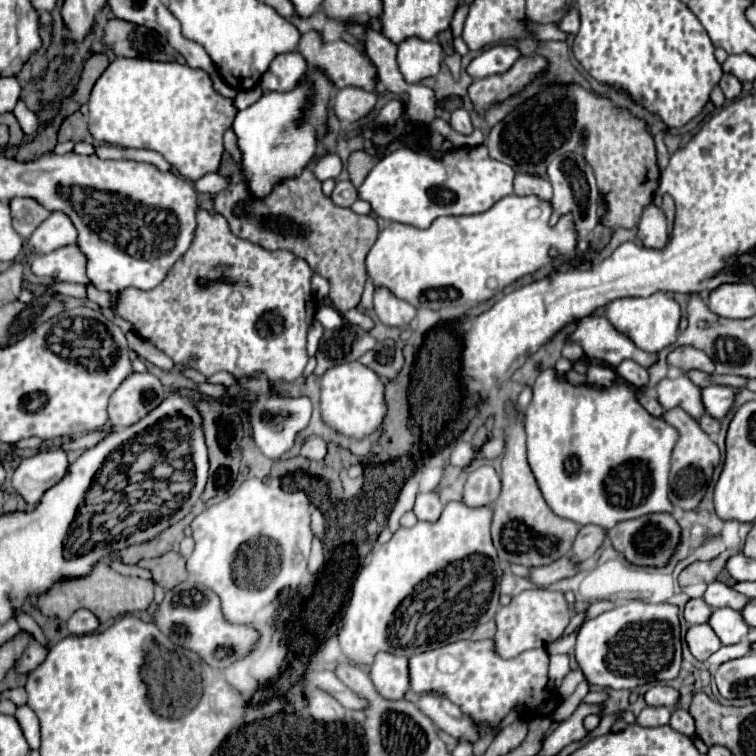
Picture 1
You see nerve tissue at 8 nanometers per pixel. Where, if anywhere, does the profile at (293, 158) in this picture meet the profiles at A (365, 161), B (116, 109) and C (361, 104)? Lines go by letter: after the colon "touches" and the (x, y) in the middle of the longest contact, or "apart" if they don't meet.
A: apart
B: touches (233, 119)
C: touches (331, 99)

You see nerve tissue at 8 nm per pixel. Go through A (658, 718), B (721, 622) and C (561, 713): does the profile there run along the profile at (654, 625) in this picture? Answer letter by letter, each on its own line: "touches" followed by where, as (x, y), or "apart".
A: apart
B: apart
C: touches (588, 683)

